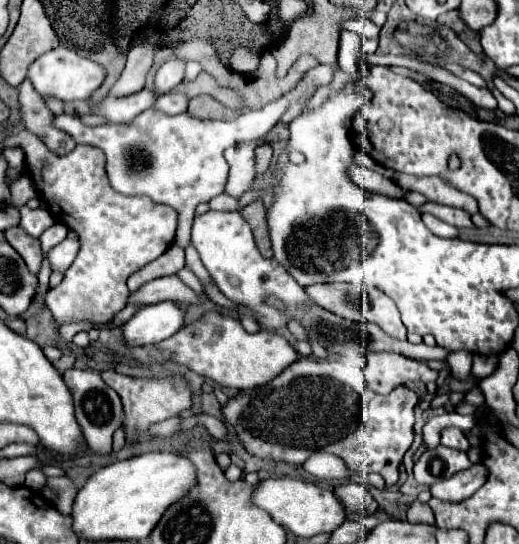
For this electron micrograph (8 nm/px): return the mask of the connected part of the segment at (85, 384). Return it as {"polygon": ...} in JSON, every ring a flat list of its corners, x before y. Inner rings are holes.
{"polygon":[[67,369,63,373,63,381,75,399,75,417,83,429,87,445,91,445,91,455,111,455,111,437,123,425,121,399,103,383,101,375,93,369]]}

